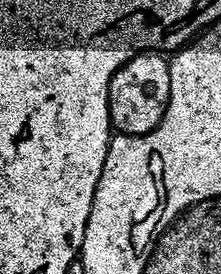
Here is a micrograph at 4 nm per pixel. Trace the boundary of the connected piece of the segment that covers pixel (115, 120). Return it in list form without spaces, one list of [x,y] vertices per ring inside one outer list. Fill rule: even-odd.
[[[139,52],[108,83],[108,120],[121,136],[145,136],[162,122],[170,98],[169,57],[159,52]]]

